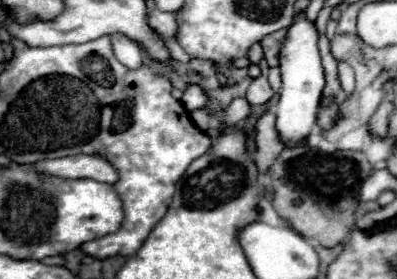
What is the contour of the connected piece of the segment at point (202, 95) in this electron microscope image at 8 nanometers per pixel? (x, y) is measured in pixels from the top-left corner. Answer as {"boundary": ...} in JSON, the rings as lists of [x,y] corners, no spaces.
{"boundary":[[[189,83],[189,85],[187,85],[187,95],[183,95],[181,103],[185,105],[187,111],[207,109],[207,105],[209,105],[209,97],[207,97],[207,93],[205,93],[197,83]]]}

